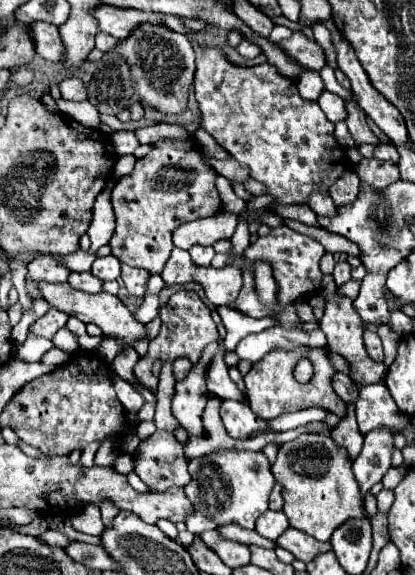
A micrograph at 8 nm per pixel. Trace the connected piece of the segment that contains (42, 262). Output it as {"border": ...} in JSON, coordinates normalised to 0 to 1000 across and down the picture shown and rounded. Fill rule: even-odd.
{"border":[[[87,447],[67,461],[67,485],[63,485],[63,506],[77,523],[92,523],[92,496],[96,492],[154,492],[164,485],[164,468],[130,454],[125,447]]]}

